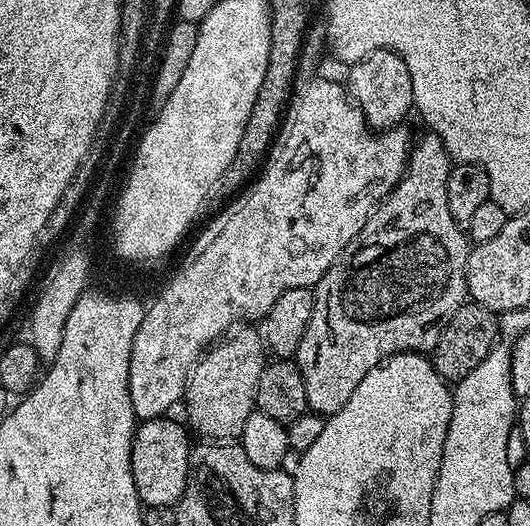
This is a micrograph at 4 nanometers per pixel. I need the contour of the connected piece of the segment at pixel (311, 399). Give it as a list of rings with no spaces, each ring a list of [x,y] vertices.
[[[425,132],[421,139],[412,143],[409,151],[409,162],[405,165],[405,175],[395,184],[395,188],[389,195],[379,203],[373,210],[373,215],[363,224],[359,236],[347,244],[347,248],[341,253],[341,258],[316,284],[313,296],[313,311],[311,312],[311,324],[307,324],[307,332],[303,332],[303,340],[299,340],[299,348],[295,355],[295,361],[299,372],[303,376],[303,388],[307,388],[307,404],[309,410],[314,414],[328,416],[339,412],[347,400],[359,388],[359,380],[371,372],[379,363],[384,362],[386,358],[393,357],[394,354],[415,354],[418,352],[431,352],[451,316],[459,312],[459,308],[465,305],[467,301],[467,291],[465,288],[465,265],[467,264],[467,255],[471,249],[471,243],[467,237],[466,231],[457,225],[457,221],[451,216],[451,208],[447,208],[447,180],[451,169],[451,159],[443,140],[432,132]]]

